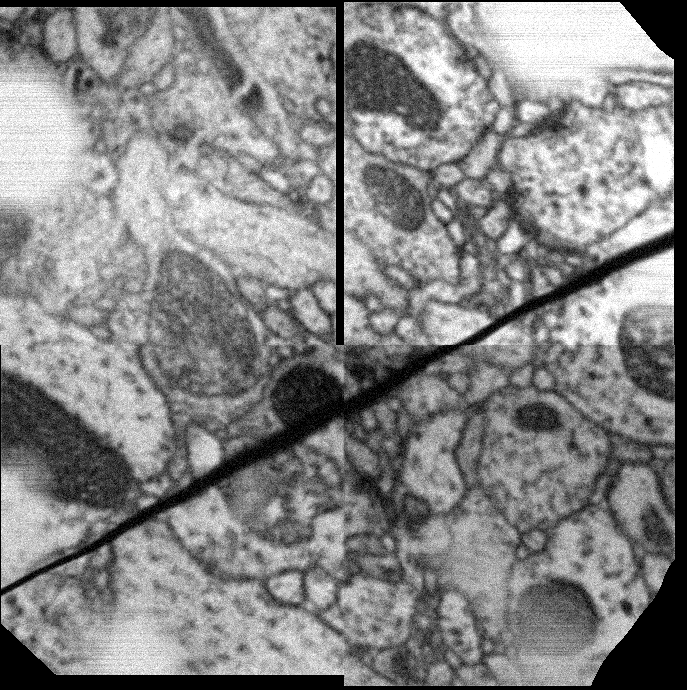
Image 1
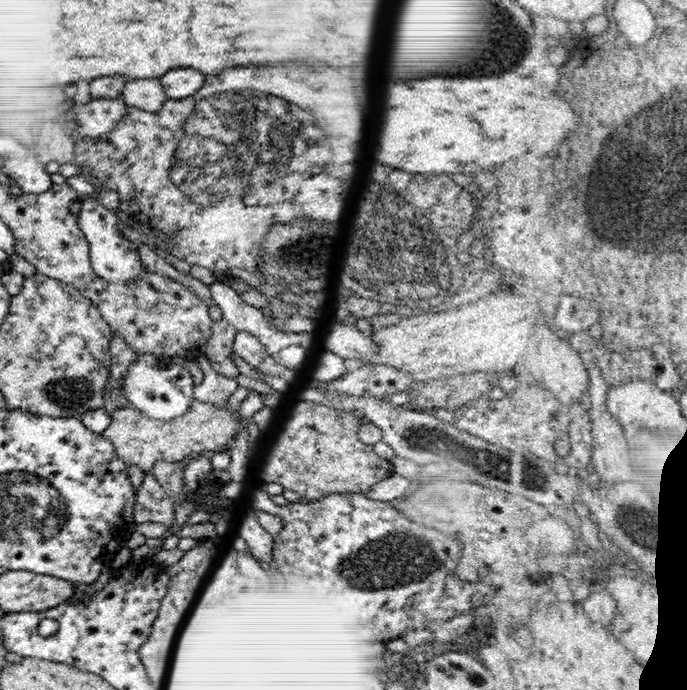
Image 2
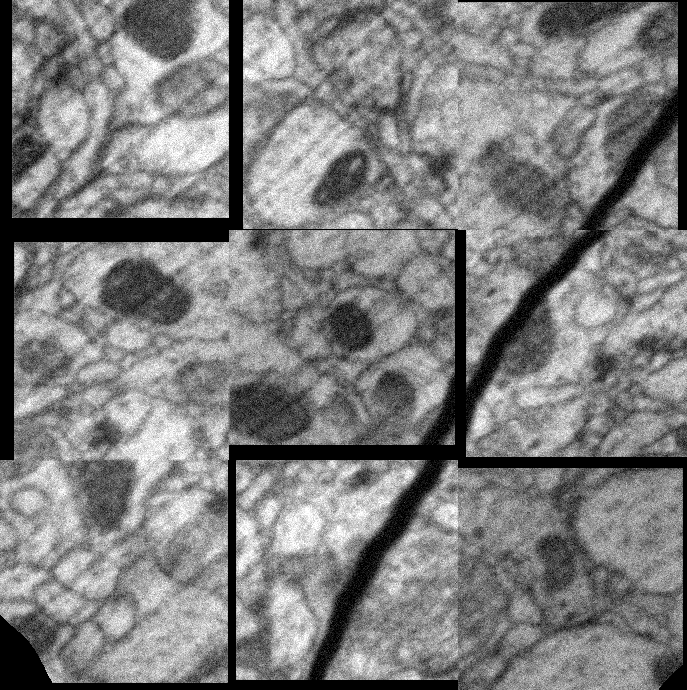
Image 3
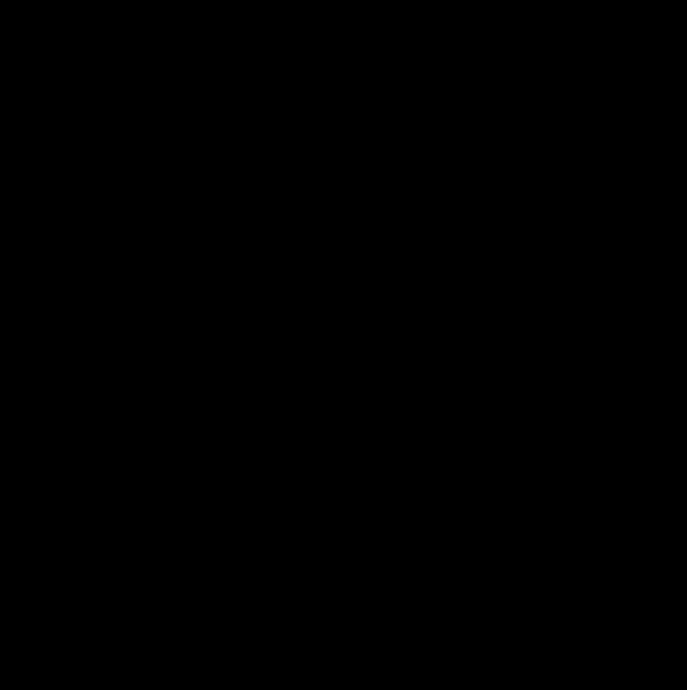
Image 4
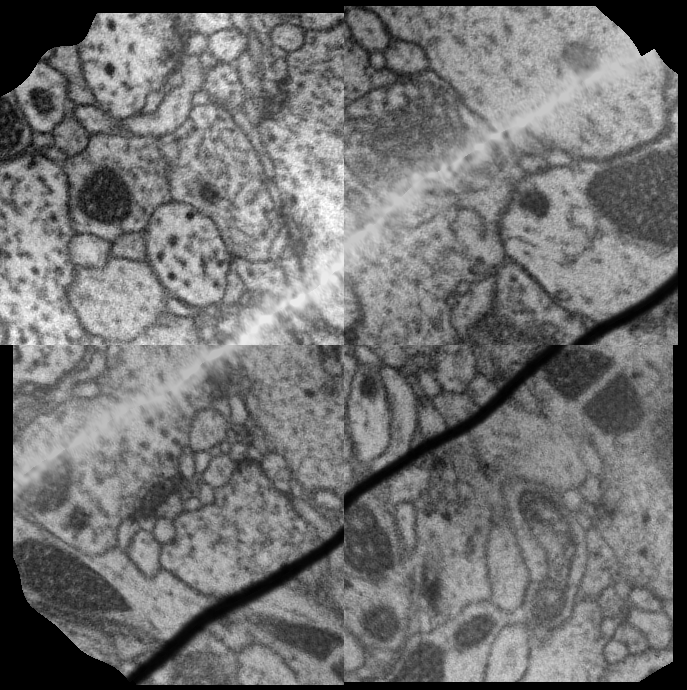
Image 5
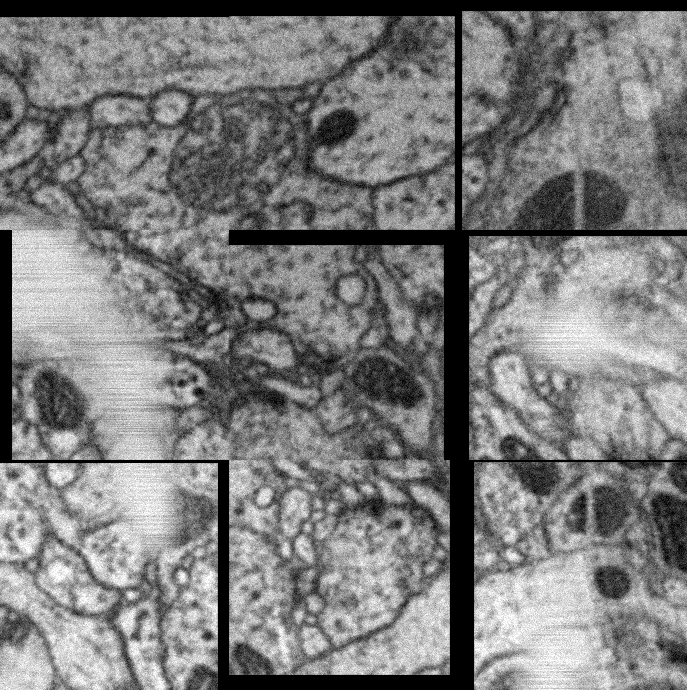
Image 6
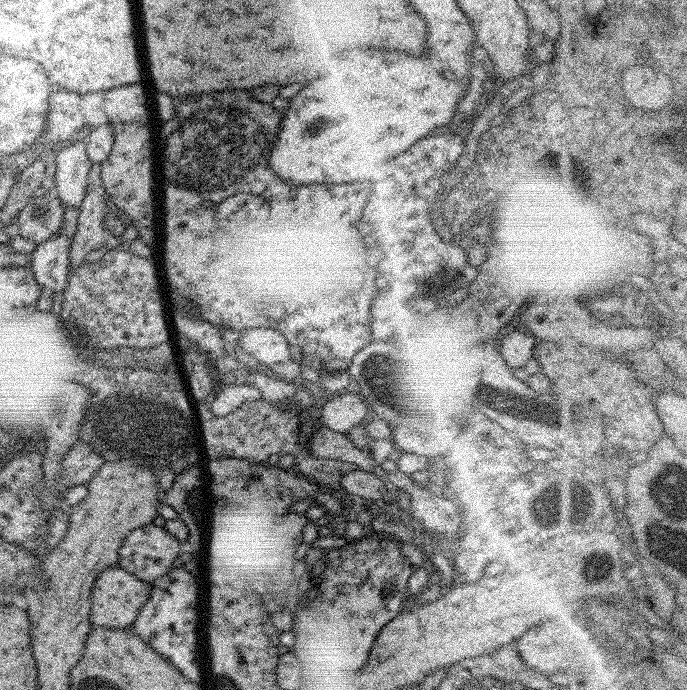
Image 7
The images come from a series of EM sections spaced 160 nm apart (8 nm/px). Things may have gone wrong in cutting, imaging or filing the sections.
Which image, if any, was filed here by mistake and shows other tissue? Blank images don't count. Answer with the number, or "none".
3

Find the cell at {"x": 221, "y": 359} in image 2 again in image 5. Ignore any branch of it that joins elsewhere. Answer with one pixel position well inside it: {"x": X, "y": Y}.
{"x": 312, "y": 429}

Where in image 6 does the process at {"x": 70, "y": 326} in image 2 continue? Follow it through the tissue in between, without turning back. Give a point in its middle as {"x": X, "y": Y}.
{"x": 62, "y": 398}

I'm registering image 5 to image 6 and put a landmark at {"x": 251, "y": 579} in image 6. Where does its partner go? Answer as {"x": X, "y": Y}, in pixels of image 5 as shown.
{"x": 129, "y": 447}

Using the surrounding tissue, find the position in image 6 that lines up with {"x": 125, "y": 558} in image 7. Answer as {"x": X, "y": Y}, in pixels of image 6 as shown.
{"x": 94, "y": 556}

